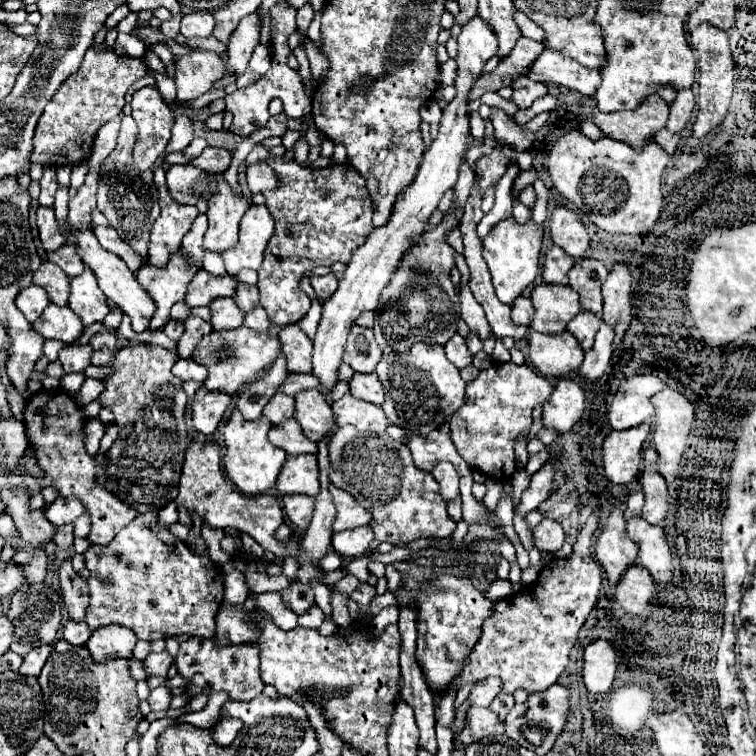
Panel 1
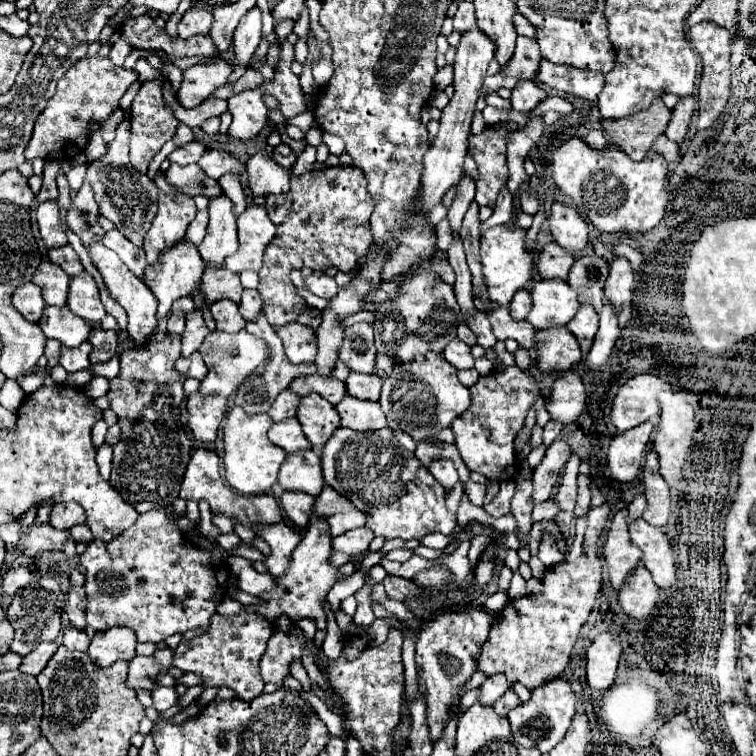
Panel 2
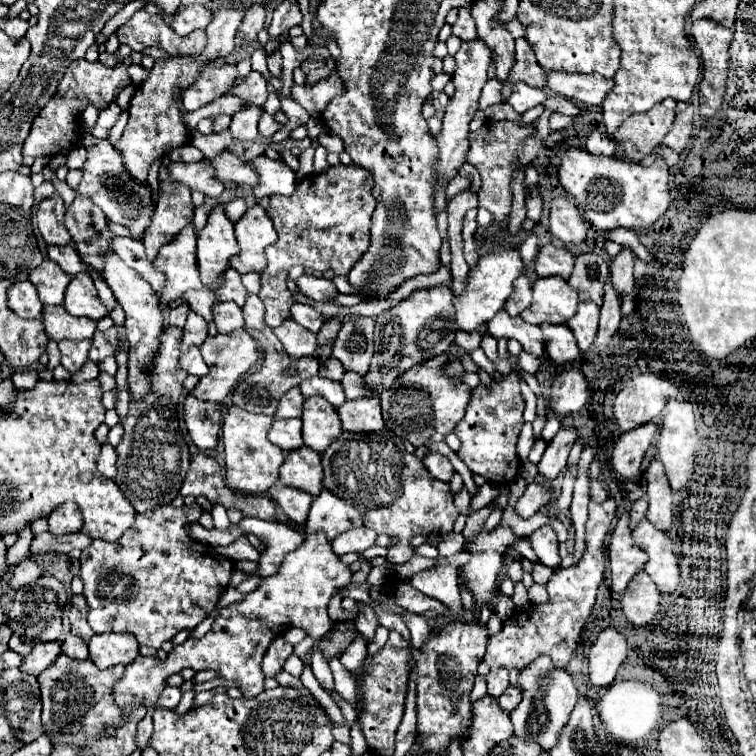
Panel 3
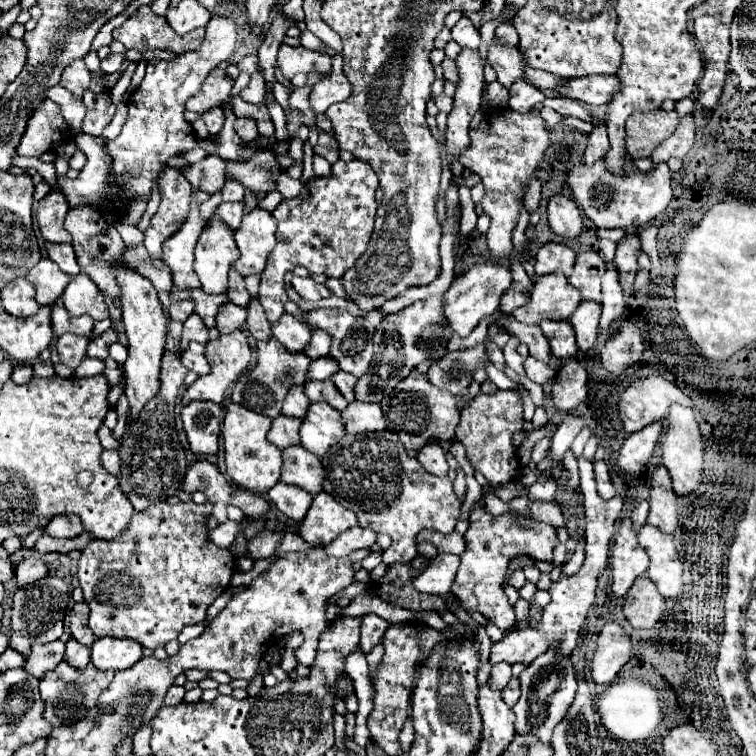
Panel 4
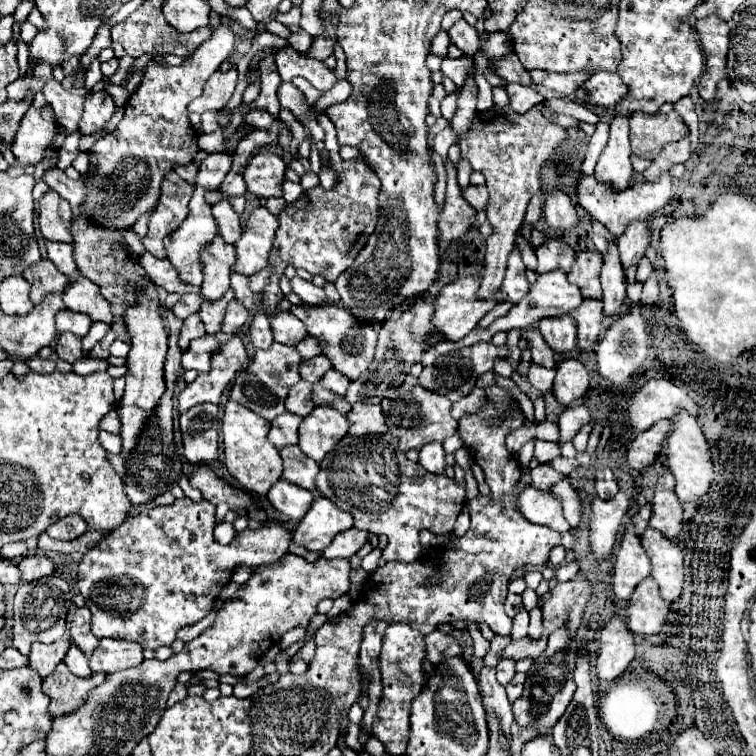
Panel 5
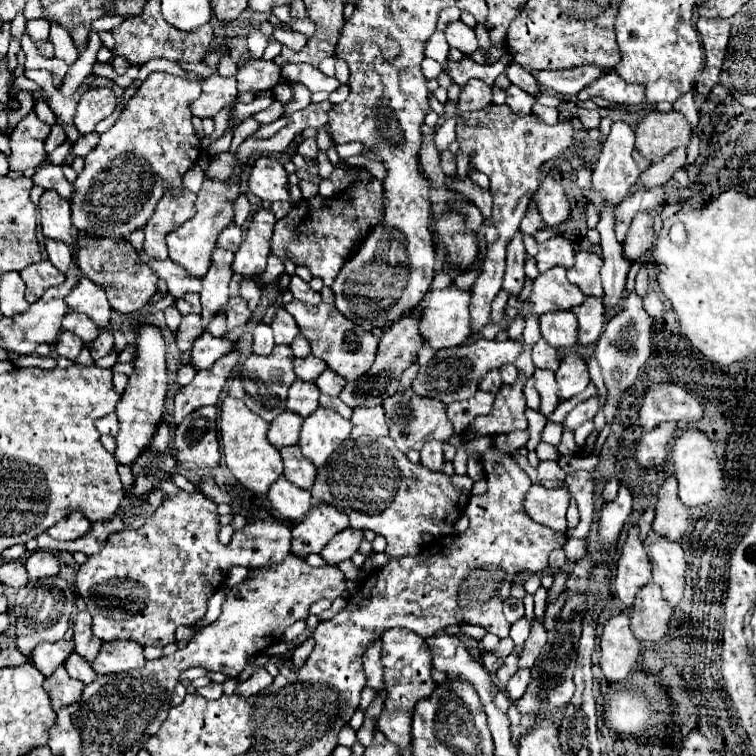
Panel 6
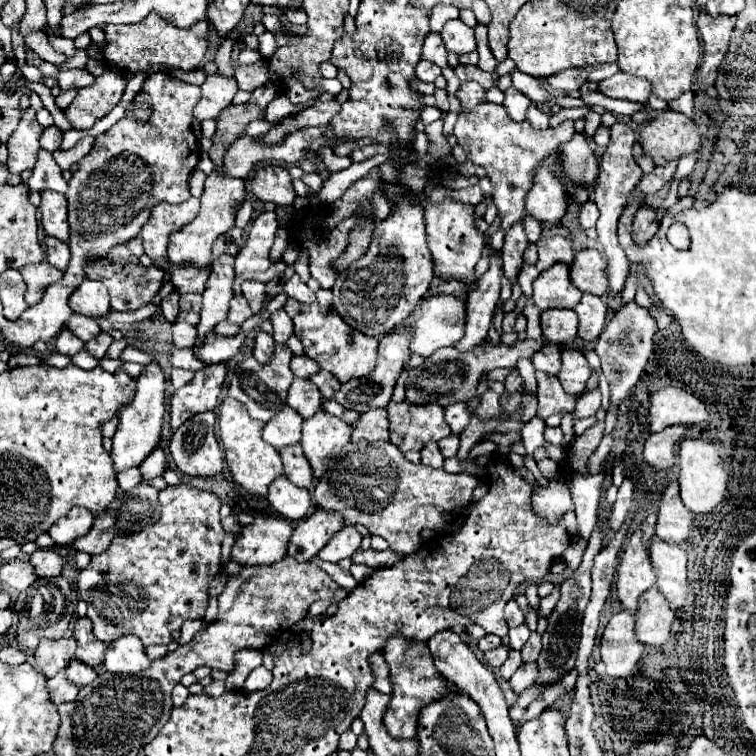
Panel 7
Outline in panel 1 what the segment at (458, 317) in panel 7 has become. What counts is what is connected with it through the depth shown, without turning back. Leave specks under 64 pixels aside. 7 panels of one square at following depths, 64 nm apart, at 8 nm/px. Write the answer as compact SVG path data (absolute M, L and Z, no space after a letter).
M514 218L502 220L496 224L486 238L482 240L482 256L492 276L492 286L500 302L512 304L526 286L530 286L536 276L540 274L540 248L542 248L542 228L534 224L534 220L528 220L526 224L516 224Z

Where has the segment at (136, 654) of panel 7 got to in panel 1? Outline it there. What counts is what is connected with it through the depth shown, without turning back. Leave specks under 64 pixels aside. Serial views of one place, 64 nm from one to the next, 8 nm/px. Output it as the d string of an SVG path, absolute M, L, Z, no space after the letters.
M104 626L92 632L86 648L94 662L108 662L114 658L132 658L136 634L126 626Z

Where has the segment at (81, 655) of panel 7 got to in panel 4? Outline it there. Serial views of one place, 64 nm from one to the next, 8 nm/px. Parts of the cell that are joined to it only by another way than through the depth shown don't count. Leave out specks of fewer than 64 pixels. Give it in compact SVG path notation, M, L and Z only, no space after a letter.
M86 602L74 604L74 608L70 610L70 634L74 640L78 640L82 646L90 648L94 644L94 634L88 628L88 606Z

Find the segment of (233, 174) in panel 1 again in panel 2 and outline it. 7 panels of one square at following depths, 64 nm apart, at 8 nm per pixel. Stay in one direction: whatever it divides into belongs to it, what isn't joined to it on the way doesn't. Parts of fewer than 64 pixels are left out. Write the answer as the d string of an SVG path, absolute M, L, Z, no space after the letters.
M226 174L226 176L222 176L218 182L220 182L224 194L230 196L230 200L232 200L232 204L234 204L234 214L240 216L240 214L246 210L246 206L248 206L248 204L246 204L246 196L244 196L242 186L240 186L240 180L234 178L234 174Z

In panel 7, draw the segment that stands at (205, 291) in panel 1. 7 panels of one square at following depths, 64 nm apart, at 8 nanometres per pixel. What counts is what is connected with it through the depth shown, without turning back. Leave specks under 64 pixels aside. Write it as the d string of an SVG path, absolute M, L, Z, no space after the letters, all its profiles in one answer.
M246 280L241 285L241 291L248 301L250 308L252 308L252 312L258 314L262 304L264 304L264 300L266 300L266 296L268 296L266 284L256 280Z

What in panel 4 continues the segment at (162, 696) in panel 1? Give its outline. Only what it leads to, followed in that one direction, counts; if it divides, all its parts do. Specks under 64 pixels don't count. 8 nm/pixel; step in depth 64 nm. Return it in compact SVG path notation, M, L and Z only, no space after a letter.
M170 686L168 694L166 694L166 698L164 698L164 704L166 704L166 706L180 704L180 702L182 702L182 698L184 698L184 694L186 694L184 686Z

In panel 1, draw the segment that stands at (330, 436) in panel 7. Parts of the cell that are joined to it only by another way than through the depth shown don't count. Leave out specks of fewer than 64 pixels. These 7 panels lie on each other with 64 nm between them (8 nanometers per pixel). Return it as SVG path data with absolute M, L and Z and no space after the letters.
M304 390L296 396L294 418L300 422L304 434L312 442L324 440L336 426L336 416L332 406L318 390Z

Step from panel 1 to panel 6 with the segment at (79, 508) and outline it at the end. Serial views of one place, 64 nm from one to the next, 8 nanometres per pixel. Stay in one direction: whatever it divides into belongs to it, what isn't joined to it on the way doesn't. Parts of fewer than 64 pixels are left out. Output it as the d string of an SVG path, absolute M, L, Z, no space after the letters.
M76 510L76 512L68 514L64 520L56 522L48 530L48 534L54 540L78 540L78 538L82 538L90 530L90 526L92 526L90 520L80 510Z

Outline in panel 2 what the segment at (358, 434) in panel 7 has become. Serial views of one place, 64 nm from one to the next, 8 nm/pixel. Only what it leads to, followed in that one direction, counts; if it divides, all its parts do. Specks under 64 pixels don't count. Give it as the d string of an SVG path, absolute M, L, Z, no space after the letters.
M346 396L336 406L336 410L342 418L342 426L356 432L374 432L386 426L386 418L378 402L366 402L366 400Z

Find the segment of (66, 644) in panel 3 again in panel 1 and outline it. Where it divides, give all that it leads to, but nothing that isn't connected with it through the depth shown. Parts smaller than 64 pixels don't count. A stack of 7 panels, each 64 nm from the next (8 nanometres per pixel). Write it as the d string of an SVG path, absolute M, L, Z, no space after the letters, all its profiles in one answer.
M68 620L66 626L64 626L64 632L62 632L62 638L66 642L70 642L72 646L86 646L90 634L92 632L86 626L86 622L72 622L72 620Z

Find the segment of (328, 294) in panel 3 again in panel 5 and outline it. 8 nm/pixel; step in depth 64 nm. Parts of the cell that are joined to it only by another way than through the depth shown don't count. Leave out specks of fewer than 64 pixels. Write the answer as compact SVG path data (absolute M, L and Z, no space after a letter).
M294 276L292 280L292 292L302 300L302 302L308 302L308 304L322 304L326 300L326 294L322 288L314 286L312 282L306 282L302 280L300 276Z

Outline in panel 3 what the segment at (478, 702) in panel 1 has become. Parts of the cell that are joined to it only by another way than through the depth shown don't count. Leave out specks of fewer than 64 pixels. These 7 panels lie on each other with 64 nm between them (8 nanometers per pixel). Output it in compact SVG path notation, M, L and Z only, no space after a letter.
M498 668L498 670L490 670L488 674L488 694L494 694L494 698L498 698L508 686L508 670L506 668Z

